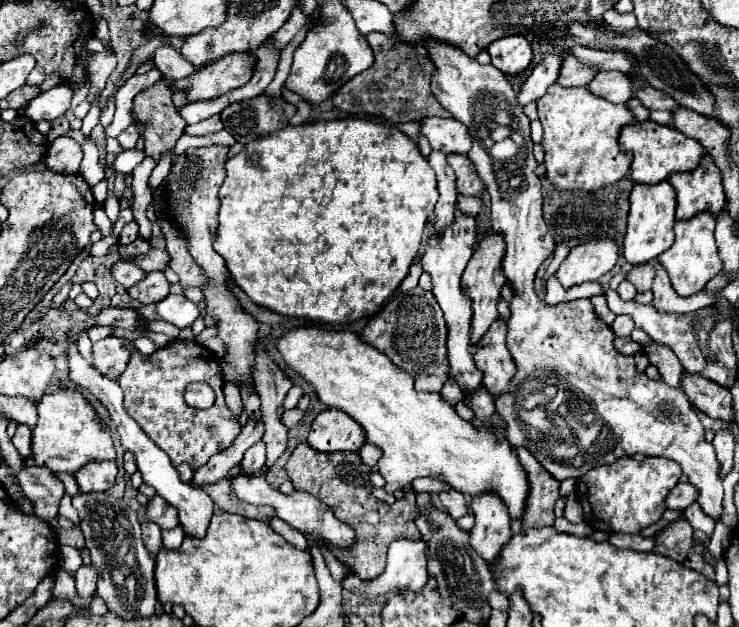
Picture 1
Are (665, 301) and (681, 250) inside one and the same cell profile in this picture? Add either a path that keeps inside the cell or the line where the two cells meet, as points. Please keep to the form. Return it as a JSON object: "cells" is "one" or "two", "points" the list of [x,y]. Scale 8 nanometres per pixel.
{"cells":"two","points":[[658,259],[665,266],[669,280],[679,296],[691,297],[693,294],[703,291]]}

